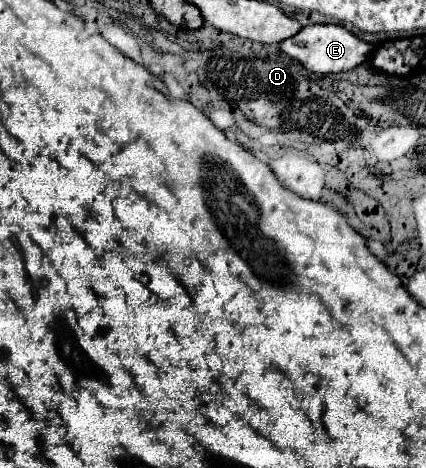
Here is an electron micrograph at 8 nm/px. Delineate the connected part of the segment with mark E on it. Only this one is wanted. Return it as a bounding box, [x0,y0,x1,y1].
[281,24,377,74]

